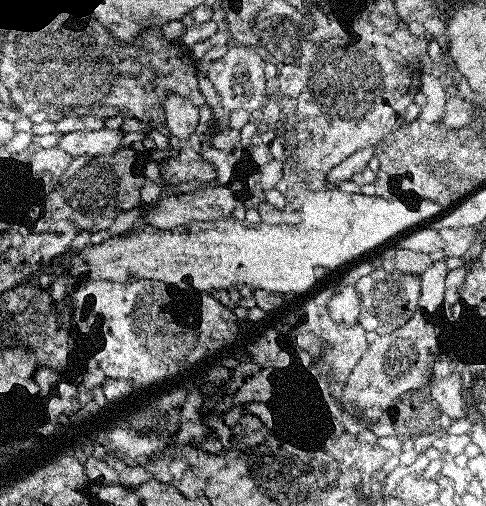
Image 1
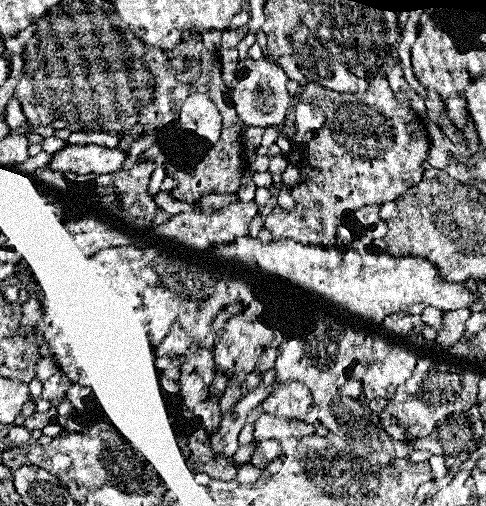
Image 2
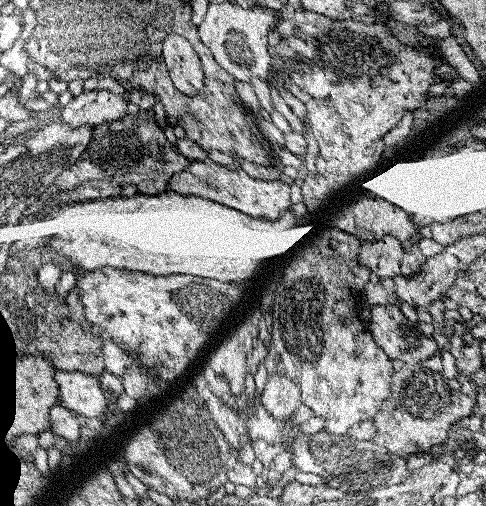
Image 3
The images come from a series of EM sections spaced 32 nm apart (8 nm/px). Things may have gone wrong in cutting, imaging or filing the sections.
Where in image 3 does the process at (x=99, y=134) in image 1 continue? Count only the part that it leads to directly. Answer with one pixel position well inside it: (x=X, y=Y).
(x=84, y=109)

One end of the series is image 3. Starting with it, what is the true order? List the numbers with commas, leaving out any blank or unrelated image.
3, 2, 1

